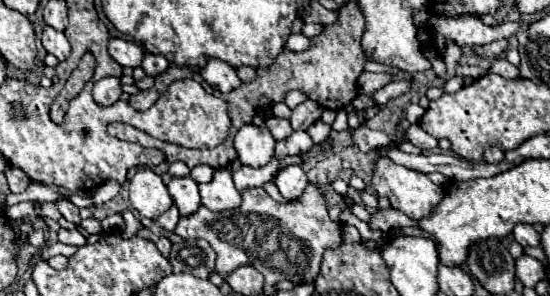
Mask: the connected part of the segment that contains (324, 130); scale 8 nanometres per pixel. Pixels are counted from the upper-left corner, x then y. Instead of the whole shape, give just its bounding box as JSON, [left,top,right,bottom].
[308,122,332,144]

